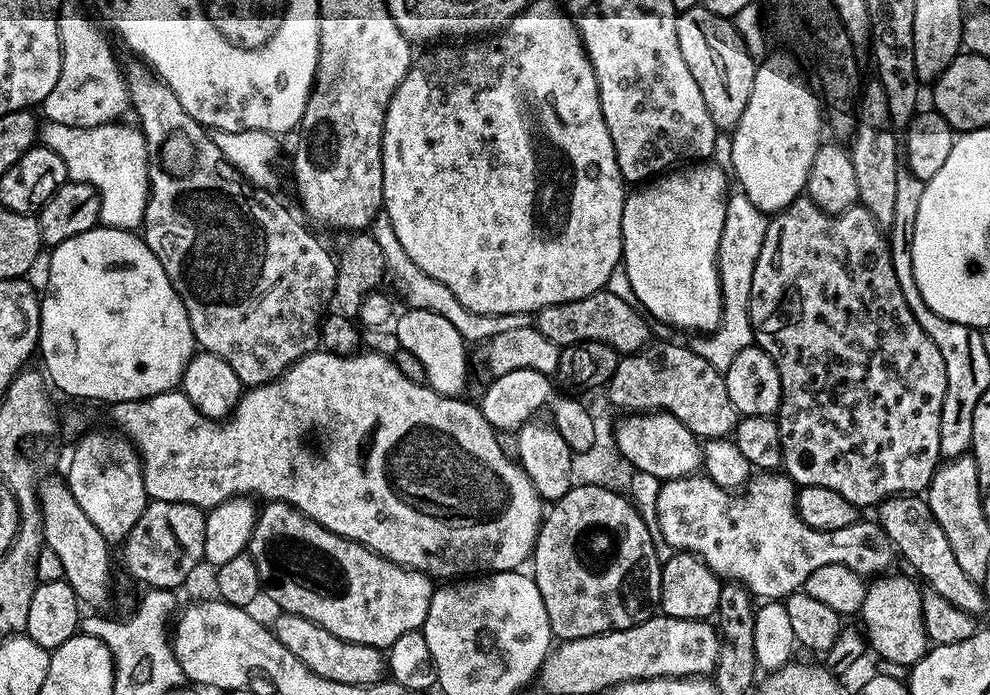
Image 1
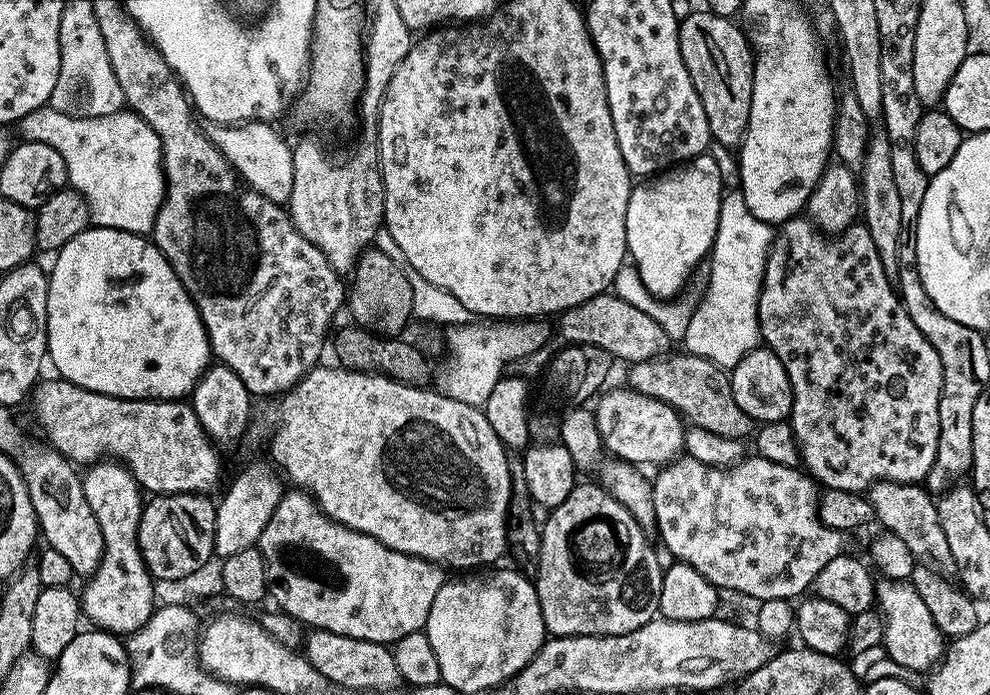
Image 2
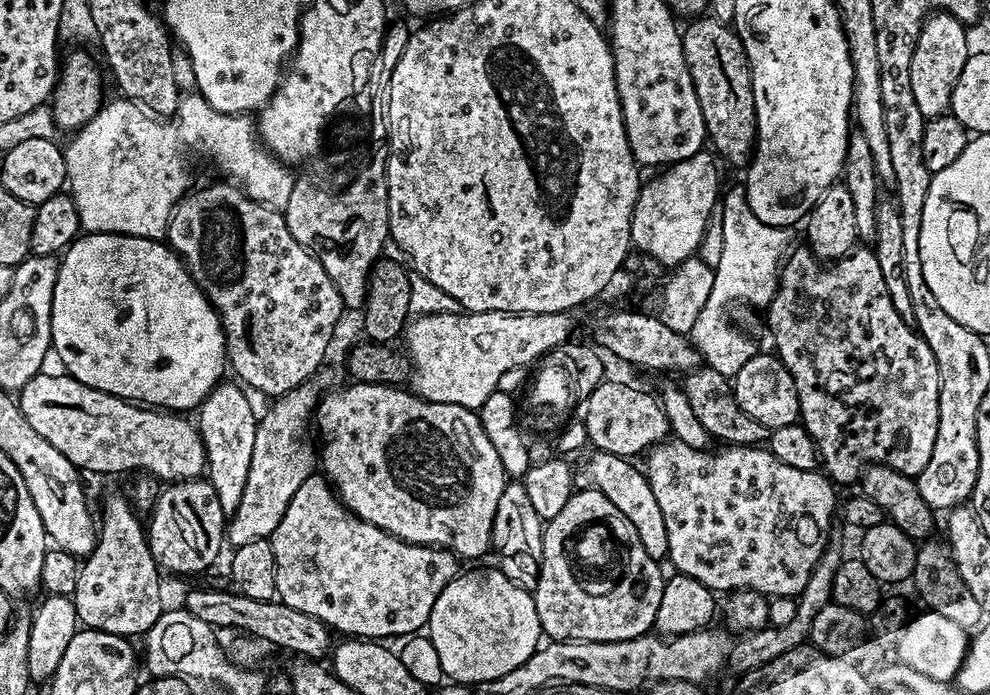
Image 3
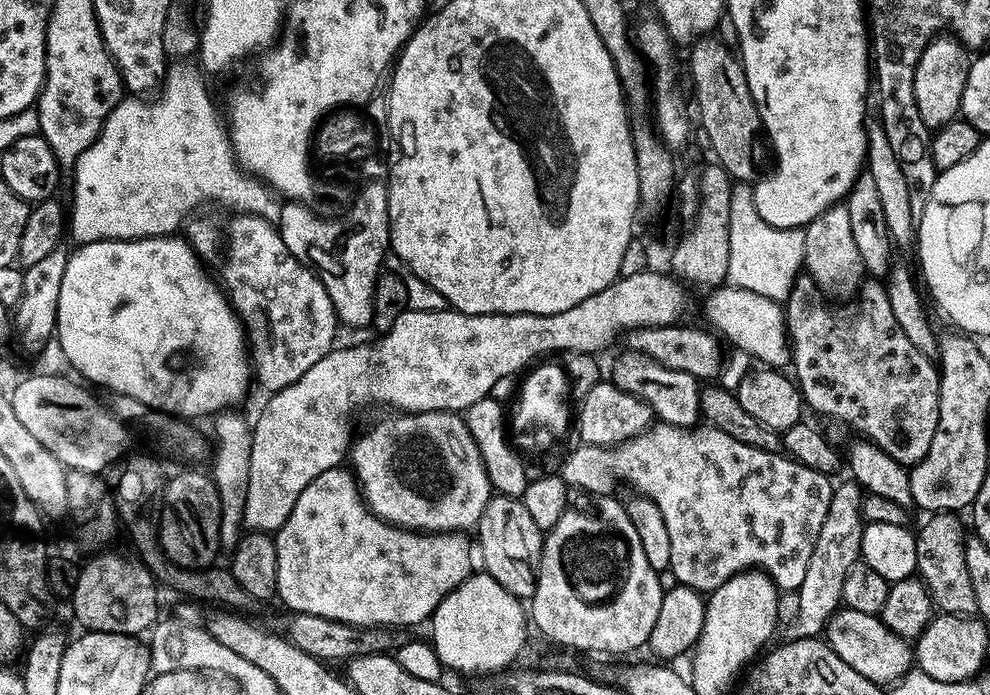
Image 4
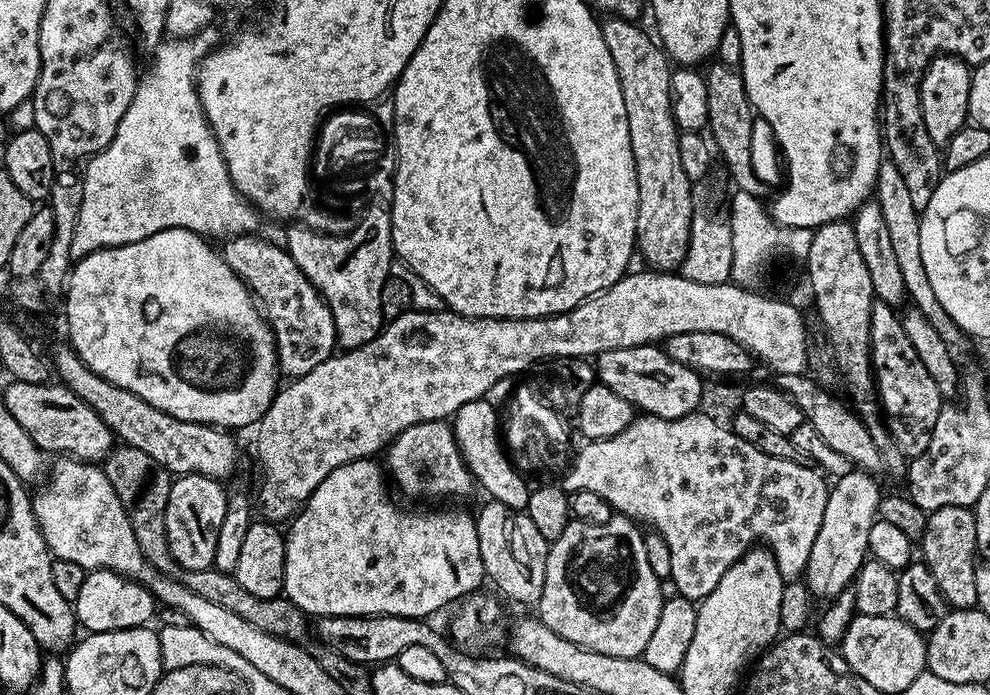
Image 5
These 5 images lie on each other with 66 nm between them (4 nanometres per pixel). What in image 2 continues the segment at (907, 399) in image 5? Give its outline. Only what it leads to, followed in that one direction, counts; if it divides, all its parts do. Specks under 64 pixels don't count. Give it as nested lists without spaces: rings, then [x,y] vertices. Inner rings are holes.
[[[803,215],[793,216],[779,225],[772,238],[769,256],[766,258],[757,317],[760,319],[761,341],[775,354],[778,362],[786,366],[786,378],[790,378],[792,391],[792,413],[787,421],[792,425],[803,471],[807,472],[817,485],[825,489],[864,494],[880,481],[917,485],[927,481],[930,466],[934,466],[934,458],[938,454],[938,406],[944,381],[942,362],[938,358],[938,350],[934,350],[934,346],[926,342],[922,330],[918,330],[918,326],[910,322],[910,314],[906,314],[904,303],[900,300],[899,291],[894,287],[893,281],[886,278],[882,258],[878,258],[878,250],[874,250],[874,238],[870,238],[870,230],[866,230],[863,222],[851,224],[839,236],[829,236],[821,232]]]

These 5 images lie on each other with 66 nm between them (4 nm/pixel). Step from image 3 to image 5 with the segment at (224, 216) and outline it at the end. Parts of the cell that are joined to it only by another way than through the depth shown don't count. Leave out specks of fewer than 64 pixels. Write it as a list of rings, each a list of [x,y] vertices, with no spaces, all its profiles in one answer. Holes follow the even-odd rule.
[[[233,236],[223,241],[222,255],[239,280],[248,285],[276,339],[276,362],[288,378],[305,376],[337,351],[334,318],[320,291],[302,274],[287,247],[278,248],[259,236]]]

